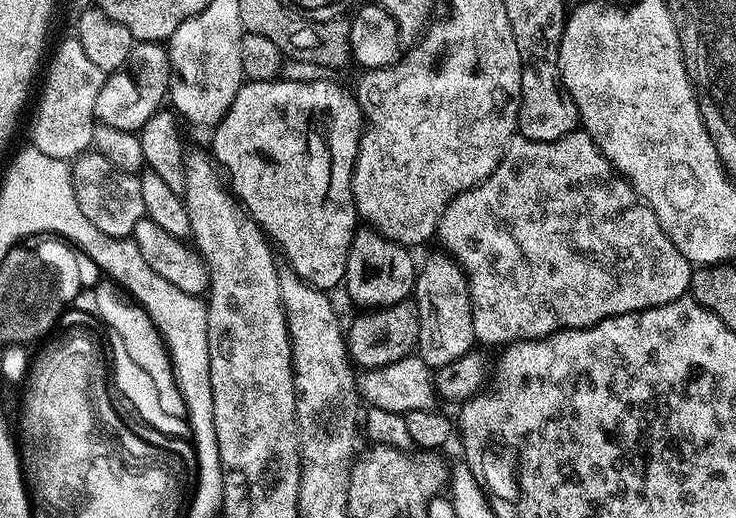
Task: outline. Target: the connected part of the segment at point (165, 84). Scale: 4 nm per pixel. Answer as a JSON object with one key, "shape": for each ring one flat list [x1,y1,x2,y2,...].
{"shape":[[146,40,133,43,128,62,118,72,106,75,102,90,98,93,95,119,106,126,114,126,127,132,139,133,140,127,153,114,161,111,170,92,172,63,163,43]]}

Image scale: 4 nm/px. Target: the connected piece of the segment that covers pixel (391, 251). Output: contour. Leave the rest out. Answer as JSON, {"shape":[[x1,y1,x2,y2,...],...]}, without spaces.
{"shape":[[371,226,357,227,350,242,342,281,343,287,348,287,349,298,356,304,364,304,360,306,368,310,388,308,409,299,416,286,418,264,408,252,411,251,405,245,395,244]]}

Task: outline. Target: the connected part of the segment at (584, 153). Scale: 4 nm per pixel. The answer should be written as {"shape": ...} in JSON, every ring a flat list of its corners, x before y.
{"shape":[[583,130,566,134,554,142,534,142,519,134,513,136,496,169,481,184,458,194,448,203,448,209,440,219,438,238,444,242,443,247,459,261,468,275,474,334,481,345,507,346,517,344,519,340,543,340,545,336,551,336,562,328,593,328,595,324,611,316,641,312,654,306,666,306,666,302,674,302,692,287,693,265,680,253,678,246,670,242,654,210,650,210,650,206,637,196,632,185,613,168,612,163,598,150,590,134]]}

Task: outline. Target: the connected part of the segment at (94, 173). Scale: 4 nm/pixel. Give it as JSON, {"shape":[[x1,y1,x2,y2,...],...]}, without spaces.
{"shape":[[87,150,73,159,72,185,78,198,78,210,107,236,131,237,134,226,145,219,139,175,118,170,100,152]]}

